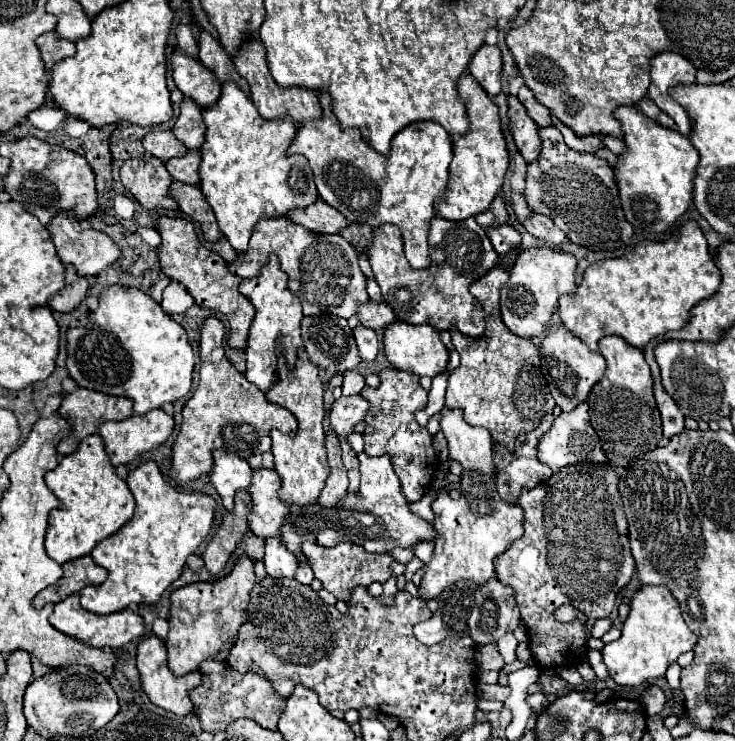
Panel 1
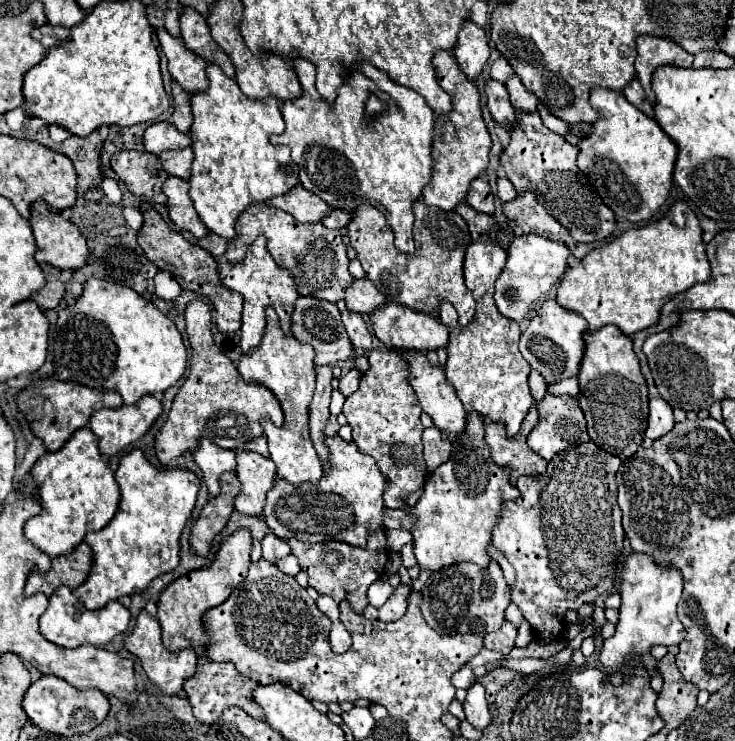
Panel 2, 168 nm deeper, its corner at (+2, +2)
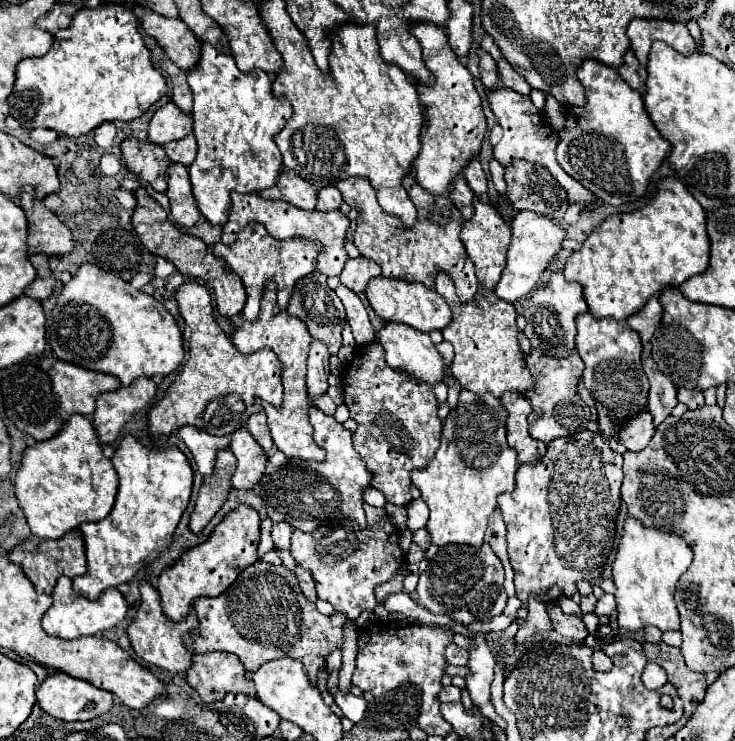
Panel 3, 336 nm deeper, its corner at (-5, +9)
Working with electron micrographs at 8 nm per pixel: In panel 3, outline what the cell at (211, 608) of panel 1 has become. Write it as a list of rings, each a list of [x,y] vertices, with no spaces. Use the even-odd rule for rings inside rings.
[[[241,504],[237,510],[229,512],[225,520],[215,528],[207,542],[191,548],[185,552],[171,568],[163,570],[159,576],[159,596],[161,606],[167,618],[173,622],[185,620],[193,610],[193,600],[201,596],[219,596],[223,594],[245,570],[249,564],[257,562],[257,544],[259,544],[259,514],[251,508]]]

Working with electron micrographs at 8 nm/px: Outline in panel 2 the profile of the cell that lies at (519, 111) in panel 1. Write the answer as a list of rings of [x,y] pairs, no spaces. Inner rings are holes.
[[[488,79],[486,81],[486,105],[490,109],[490,115],[502,125],[502,127],[512,127],[516,119],[516,111],[508,99],[508,91],[500,81]]]

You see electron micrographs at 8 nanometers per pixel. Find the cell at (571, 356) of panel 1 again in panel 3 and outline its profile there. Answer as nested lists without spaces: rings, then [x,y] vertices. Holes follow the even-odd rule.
[[[561,272],[551,274],[549,282],[541,284],[535,292],[529,294],[529,300],[525,304],[525,336],[531,340],[533,348],[539,348],[541,352],[547,352],[547,356],[567,358],[575,350],[575,318],[579,314],[587,312],[587,304],[583,300],[583,290],[575,282],[567,282]]]

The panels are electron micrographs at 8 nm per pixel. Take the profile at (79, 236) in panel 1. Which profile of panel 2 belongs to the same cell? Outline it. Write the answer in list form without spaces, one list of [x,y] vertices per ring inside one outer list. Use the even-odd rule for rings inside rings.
[[[34,201],[30,205],[30,225],[32,225],[32,231],[34,231],[34,237],[36,237],[36,261],[38,263],[50,263],[54,267],[60,267],[60,269],[80,269],[86,259],[88,259],[88,245],[84,243],[84,237],[80,235],[80,231],[76,231],[76,225],[72,225],[70,221],[62,219],[56,211],[50,211],[46,207],[46,203],[40,203],[40,201]]]

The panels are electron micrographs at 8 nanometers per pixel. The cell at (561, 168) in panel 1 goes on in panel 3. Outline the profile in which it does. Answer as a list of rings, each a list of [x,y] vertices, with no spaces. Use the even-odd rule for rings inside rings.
[[[497,88],[489,94],[489,104],[493,114],[497,116],[499,126],[503,128],[503,138],[499,140],[499,144],[493,146],[493,156],[503,164],[503,166],[511,166],[511,162],[515,160],[527,160],[531,164],[539,164],[543,168],[547,168],[551,172],[551,176],[555,176],[555,180],[563,186],[563,190],[567,192],[567,198],[571,204],[581,204],[583,210],[591,210],[595,208],[597,196],[587,190],[583,184],[579,184],[577,180],[573,180],[567,172],[563,172],[561,164],[555,158],[555,148],[559,144],[559,134],[551,130],[547,118],[543,112],[539,112],[529,96],[517,94],[515,90],[509,88]]]

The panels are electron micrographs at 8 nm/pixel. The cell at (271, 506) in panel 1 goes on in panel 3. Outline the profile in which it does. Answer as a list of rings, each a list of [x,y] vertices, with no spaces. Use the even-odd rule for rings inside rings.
[[[239,428],[235,434],[231,434],[229,442],[229,448],[237,458],[237,470],[231,476],[231,484],[237,490],[251,490],[255,484],[259,484],[259,476],[265,472],[267,454],[263,448],[259,448],[247,428]]]

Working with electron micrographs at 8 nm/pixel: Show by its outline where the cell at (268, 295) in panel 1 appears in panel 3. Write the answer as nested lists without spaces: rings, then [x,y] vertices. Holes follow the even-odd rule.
[[[259,222],[247,224],[239,232],[235,244],[225,246],[225,244],[219,242],[211,248],[211,252],[215,256],[223,258],[227,262],[227,266],[243,280],[245,290],[247,290],[247,304],[243,308],[243,316],[249,322],[255,322],[259,318],[263,288],[269,280],[273,280],[277,284],[279,308],[287,308],[295,282],[301,280],[303,276],[311,274],[315,270],[315,262],[317,262],[317,246],[313,242],[307,242],[307,240],[273,240],[267,234],[265,226],[259,224]]]

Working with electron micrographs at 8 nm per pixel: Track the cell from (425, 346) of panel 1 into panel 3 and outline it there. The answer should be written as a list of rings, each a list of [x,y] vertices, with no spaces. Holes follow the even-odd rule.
[[[381,276],[369,282],[365,294],[367,294],[371,308],[383,322],[401,322],[421,332],[443,330],[447,324],[451,324],[451,308],[445,304],[445,300],[435,290],[429,290],[423,284],[391,280],[391,278]]]

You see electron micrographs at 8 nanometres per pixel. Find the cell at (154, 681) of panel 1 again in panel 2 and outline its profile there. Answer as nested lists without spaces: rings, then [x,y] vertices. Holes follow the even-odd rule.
[[[144,609],[140,611],[138,619],[136,619],[136,629],[126,637],[124,647],[136,655],[148,675],[148,679],[158,685],[166,695],[182,695],[182,685],[188,677],[194,675],[196,671],[196,651],[194,649],[182,649],[178,653],[172,653],[170,649],[164,647],[162,635],[160,635],[160,623],[158,619],[150,617]]]

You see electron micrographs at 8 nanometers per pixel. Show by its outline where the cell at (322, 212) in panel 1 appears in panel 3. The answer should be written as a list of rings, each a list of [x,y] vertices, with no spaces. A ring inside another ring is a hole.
[[[283,168],[279,182],[259,192],[259,196],[267,200],[285,200],[303,210],[315,210],[315,204],[317,204],[317,190],[311,184],[307,184],[307,180],[303,180],[299,174],[287,168]]]

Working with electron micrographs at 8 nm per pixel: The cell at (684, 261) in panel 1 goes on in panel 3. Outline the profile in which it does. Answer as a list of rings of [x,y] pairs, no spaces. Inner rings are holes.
[[[665,178],[659,184],[655,198],[631,214],[617,214],[607,218],[591,236],[583,242],[581,250],[573,252],[565,264],[563,276],[567,282],[579,282],[589,312],[595,318],[617,318],[627,320],[631,314],[641,312],[653,294],[661,294],[667,286],[681,286],[687,278],[705,272],[709,266],[709,236],[707,236],[707,214],[691,192],[677,180]]]

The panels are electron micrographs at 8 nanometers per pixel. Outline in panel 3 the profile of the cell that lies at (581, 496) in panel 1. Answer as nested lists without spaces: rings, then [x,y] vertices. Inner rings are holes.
[[[583,430],[551,442],[547,454],[539,462],[519,466],[515,490],[511,494],[501,494],[497,498],[497,504],[507,524],[509,558],[515,570],[517,598],[523,604],[527,604],[531,594],[535,598],[541,598],[553,586],[557,586],[563,596],[573,596],[577,592],[579,580],[593,582],[593,578],[601,578],[617,536],[615,520],[621,510],[619,488],[623,480],[621,464],[623,456],[619,452],[613,452],[597,430]]]

